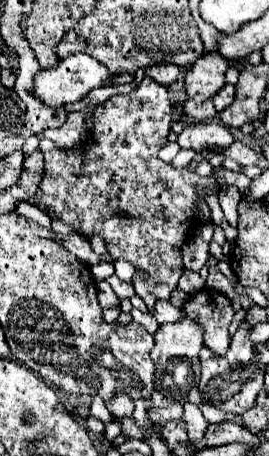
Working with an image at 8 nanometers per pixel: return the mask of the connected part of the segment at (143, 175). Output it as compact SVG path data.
M144 76L136 92L118 94L94 106L92 124L92 138L80 148L62 150L52 140L40 140L46 168L38 194L28 202L50 214L54 222L60 220L86 238L100 236L106 244L106 252L112 258L128 260L136 268L132 286L136 294L146 302L148 310L154 312L154 302L170 298L170 292L178 286L178 280L184 272L182 246L198 224L198 204L206 202L210 194L216 194L224 186L236 186L240 192L246 192L252 180L244 174L230 172L224 166L214 168L210 176L198 176L188 168L174 168L172 164L162 162L158 158L158 152L162 146L168 144L168 134L172 126L172 102L168 88L148 76Z

